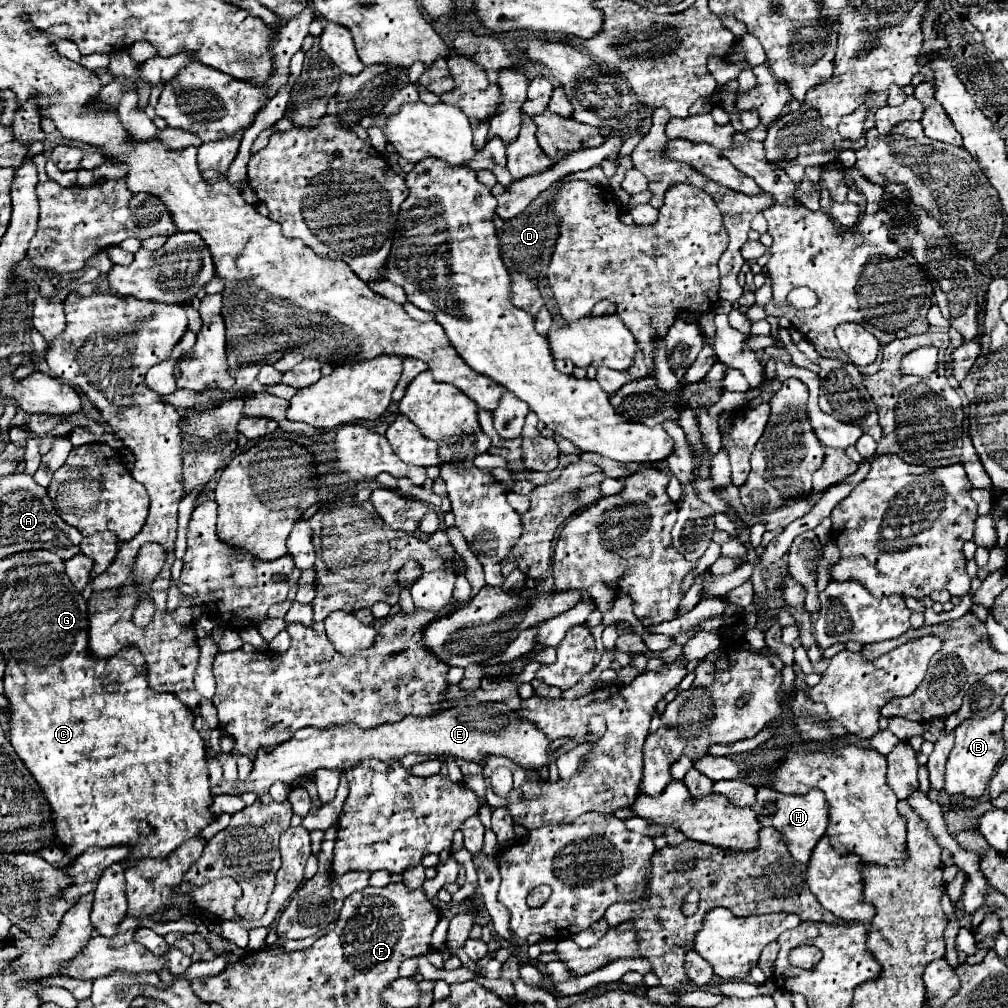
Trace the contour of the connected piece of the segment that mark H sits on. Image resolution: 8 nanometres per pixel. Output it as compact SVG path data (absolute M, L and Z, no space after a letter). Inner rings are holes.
M759 787L751 809L757 813L761 827L773 827L781 833L789 853L801 863L809 861L813 845L825 835L827 829L827 801L819 789L811 789L805 795L785 795L769 787Z

